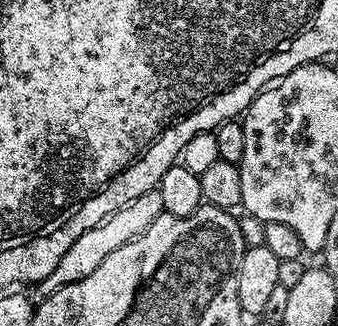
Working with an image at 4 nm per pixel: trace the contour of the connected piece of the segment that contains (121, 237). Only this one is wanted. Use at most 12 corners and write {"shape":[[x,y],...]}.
{"shape":[[146,191],[85,229],[34,298],[89,277],[113,249],[141,237],[164,214],[161,193]]}

